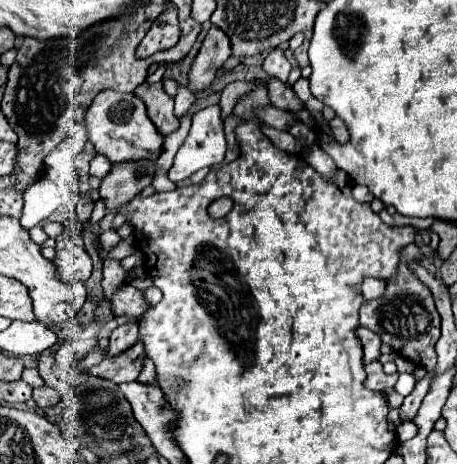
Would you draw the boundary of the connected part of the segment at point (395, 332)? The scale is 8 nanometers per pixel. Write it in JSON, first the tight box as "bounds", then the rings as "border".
{"bounds":[360,243,440,373],"border":[[[410,243],[404,251],[400,251],[398,273],[396,273],[396,277],[390,277],[386,281],[384,295],[378,299],[362,303],[360,325],[378,333],[382,343],[390,345],[396,353],[400,351],[400,355],[404,359],[424,367],[430,373],[434,373],[434,367],[436,367],[434,345],[440,337],[440,315],[434,307],[434,299],[432,299],[430,289],[426,285],[422,285],[414,277],[414,273],[408,269],[410,259],[420,259],[420,249],[414,243]]]}

